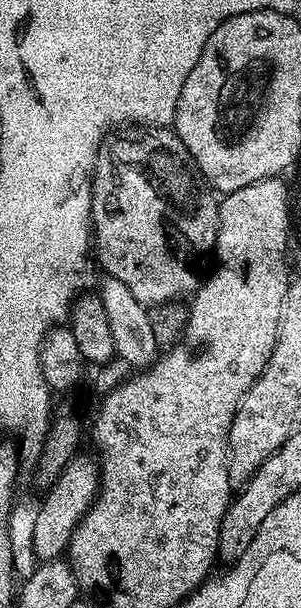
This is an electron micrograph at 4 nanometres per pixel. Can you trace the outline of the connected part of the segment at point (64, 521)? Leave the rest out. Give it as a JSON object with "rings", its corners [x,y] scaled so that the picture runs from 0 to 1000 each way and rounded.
{"rings":[[[256,747],[226,758],[226,765],[199,775],[199,783],[156,804],[146,824],[120,836],[113,852],[113,891],[106,903],[123,923],[196,921],[226,906],[226,891],[252,863],[306,836],[319,813],[332,806],[332,765],[276,747]]]}

